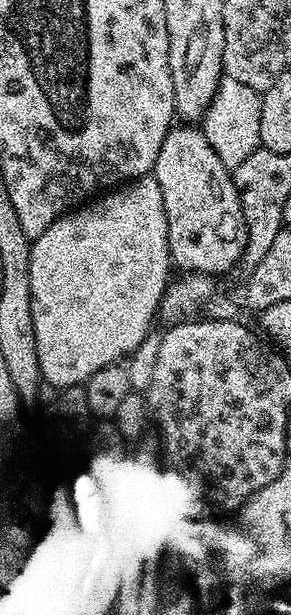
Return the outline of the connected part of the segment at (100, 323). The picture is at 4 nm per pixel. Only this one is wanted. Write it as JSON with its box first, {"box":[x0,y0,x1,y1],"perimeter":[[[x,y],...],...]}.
{"box":[30,173,170,389],"perimeter":[[[152,173],[117,186],[87,205],[77,206],[32,240],[30,313],[43,382],[55,389],[78,387],[87,383],[98,369],[119,364],[127,355],[134,354],[143,345],[152,318],[157,318],[164,290],[170,282],[168,267],[166,209],[162,189]]]}

